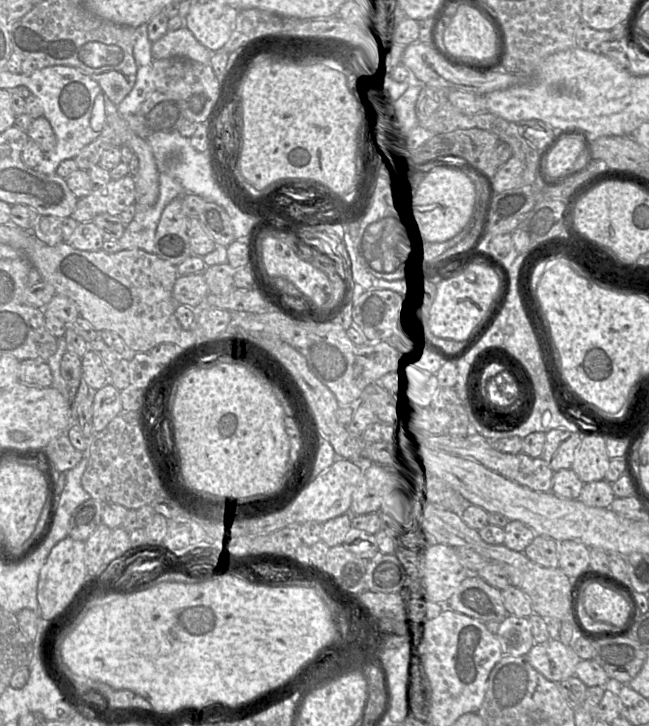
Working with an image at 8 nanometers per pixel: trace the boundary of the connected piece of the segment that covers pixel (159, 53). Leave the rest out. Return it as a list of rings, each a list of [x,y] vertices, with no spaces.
[[[185,26],[153,42],[151,51],[153,59],[184,58],[202,64],[209,64],[213,54]]]

